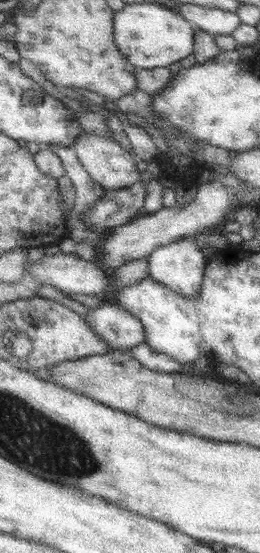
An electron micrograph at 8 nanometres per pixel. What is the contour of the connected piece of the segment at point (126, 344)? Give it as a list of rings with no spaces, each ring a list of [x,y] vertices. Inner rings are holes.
[[[103,303],[85,315],[89,325],[117,350],[132,350],[148,341],[144,321],[123,305]]]

